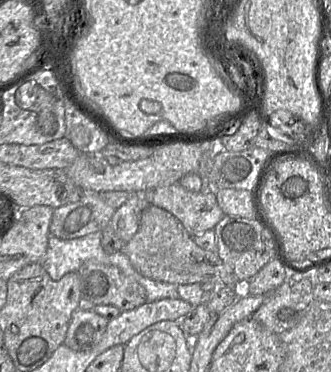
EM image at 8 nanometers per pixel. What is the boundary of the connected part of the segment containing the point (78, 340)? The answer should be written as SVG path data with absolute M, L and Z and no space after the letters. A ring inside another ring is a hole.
M75 309L70 318L63 344L73 351L89 351L102 338L109 320L93 310Z

